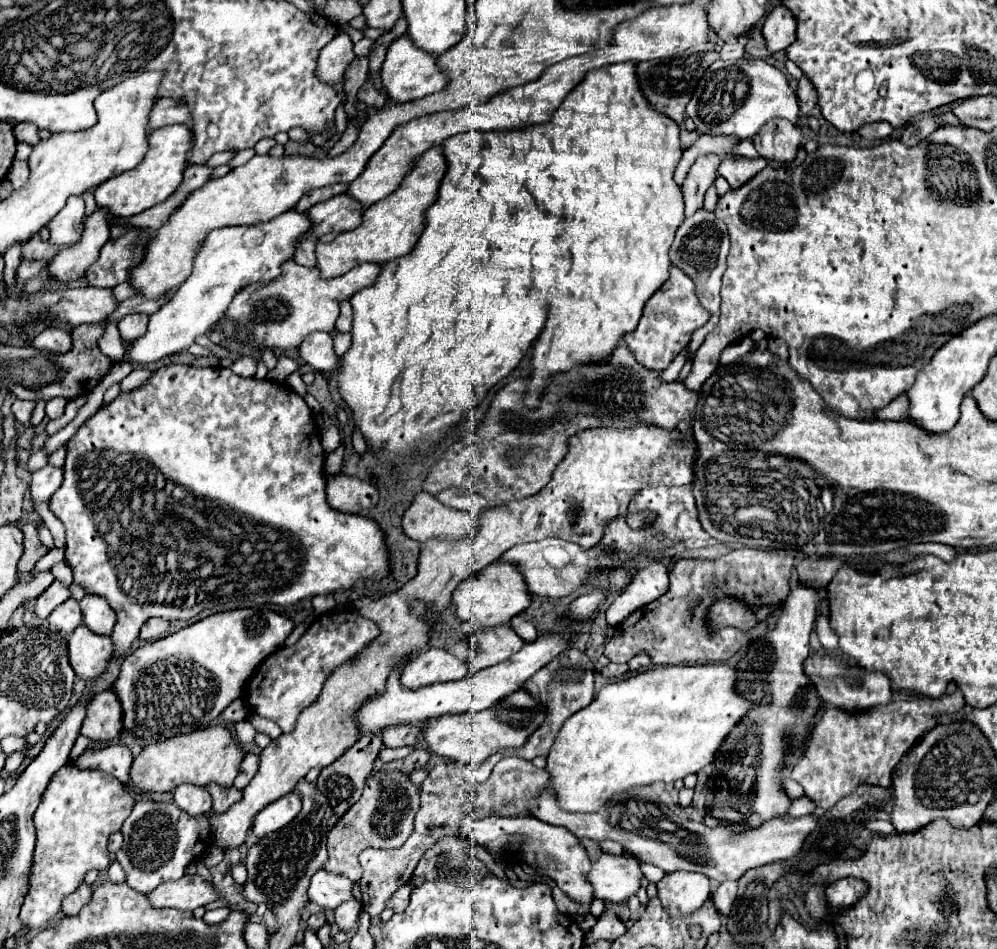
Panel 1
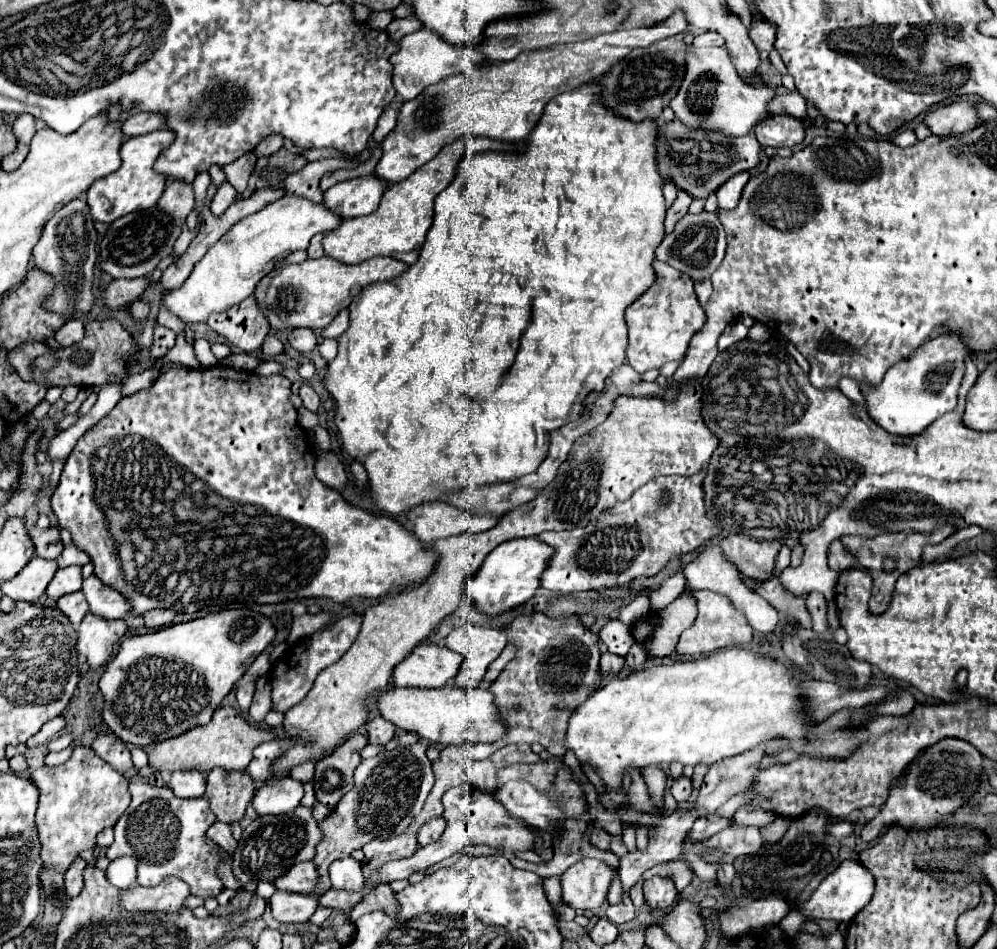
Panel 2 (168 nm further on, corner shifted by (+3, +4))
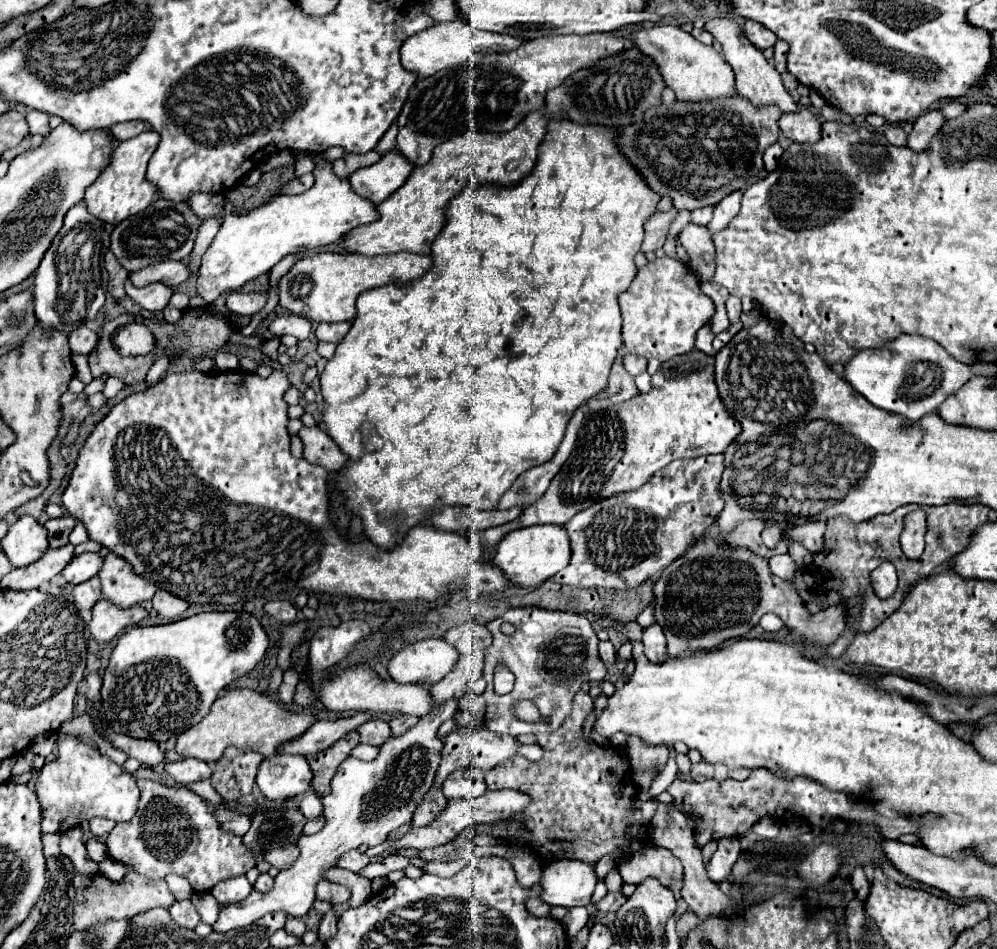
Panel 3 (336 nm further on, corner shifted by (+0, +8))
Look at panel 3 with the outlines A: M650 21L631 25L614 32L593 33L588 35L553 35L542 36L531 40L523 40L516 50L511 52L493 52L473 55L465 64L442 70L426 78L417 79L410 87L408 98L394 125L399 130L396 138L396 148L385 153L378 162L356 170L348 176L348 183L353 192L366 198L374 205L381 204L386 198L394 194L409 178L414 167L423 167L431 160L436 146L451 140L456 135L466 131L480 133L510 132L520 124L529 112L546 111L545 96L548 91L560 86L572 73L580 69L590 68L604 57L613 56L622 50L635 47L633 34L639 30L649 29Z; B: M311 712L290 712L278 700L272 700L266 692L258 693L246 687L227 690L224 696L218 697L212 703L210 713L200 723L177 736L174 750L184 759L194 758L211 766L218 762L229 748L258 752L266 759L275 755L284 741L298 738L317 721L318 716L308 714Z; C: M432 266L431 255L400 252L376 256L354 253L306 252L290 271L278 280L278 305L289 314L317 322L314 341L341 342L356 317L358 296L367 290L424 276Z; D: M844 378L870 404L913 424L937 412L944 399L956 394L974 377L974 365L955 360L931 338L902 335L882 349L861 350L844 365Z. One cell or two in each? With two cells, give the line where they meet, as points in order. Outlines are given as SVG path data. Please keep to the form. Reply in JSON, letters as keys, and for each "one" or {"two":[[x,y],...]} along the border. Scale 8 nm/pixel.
{"A":{"two":[[393,150],[397,151],[414,166]]},"B":"one","C":{"two":[[351,323],[345,320],[321,322],[318,324]]},"D":"one"}

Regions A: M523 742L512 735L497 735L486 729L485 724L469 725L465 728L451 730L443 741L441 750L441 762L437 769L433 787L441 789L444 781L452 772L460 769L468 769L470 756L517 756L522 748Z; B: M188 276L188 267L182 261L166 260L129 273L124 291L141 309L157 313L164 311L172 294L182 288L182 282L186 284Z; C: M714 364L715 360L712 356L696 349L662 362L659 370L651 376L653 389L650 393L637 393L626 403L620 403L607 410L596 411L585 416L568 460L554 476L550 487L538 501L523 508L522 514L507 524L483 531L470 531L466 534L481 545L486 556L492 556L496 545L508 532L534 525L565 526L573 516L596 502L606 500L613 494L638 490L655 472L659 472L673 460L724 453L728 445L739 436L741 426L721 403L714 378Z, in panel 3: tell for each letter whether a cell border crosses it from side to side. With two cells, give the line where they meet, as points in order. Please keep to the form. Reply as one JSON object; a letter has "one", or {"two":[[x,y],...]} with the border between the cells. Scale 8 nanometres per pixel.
{"A":"one","B":{"two":[[128,282],[136,287],[159,282],[171,286],[175,290]]},"C":"one"}

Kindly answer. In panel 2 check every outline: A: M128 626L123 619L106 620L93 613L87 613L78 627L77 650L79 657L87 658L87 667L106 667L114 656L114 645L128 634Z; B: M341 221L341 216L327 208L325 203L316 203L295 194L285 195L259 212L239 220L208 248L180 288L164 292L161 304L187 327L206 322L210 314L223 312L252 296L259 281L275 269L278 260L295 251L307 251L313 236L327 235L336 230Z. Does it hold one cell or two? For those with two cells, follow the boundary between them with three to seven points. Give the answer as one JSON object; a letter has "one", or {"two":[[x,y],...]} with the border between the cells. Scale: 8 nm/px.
{"A":"one","B":"one"}

